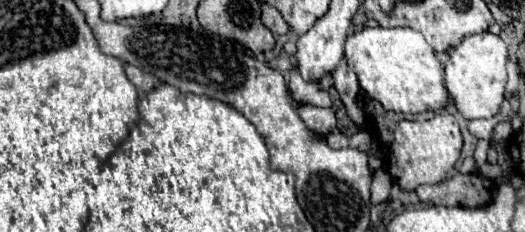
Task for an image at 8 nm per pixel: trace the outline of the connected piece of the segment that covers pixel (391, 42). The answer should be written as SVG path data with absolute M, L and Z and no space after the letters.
M366 27L346 39L346 57L358 75L360 87L372 99L378 99L384 109L396 113L422 113L440 111L448 103L442 63L420 31L406 27Z

